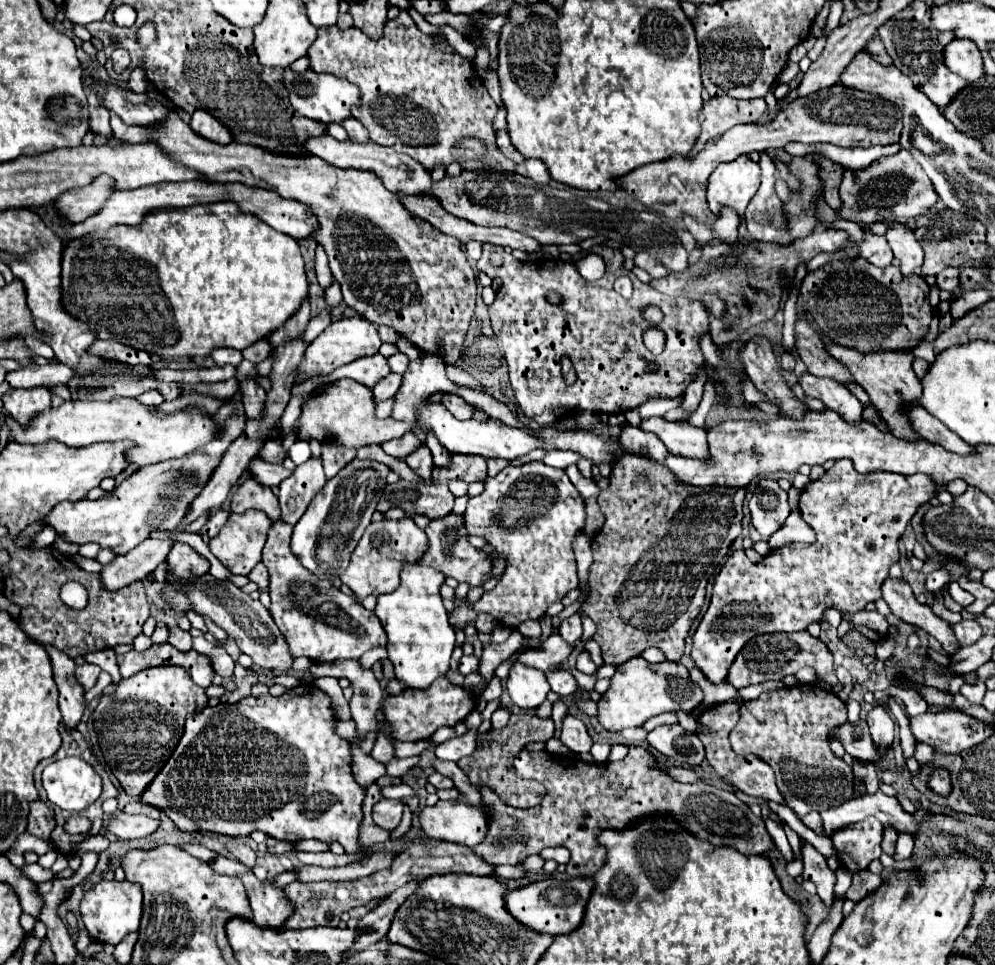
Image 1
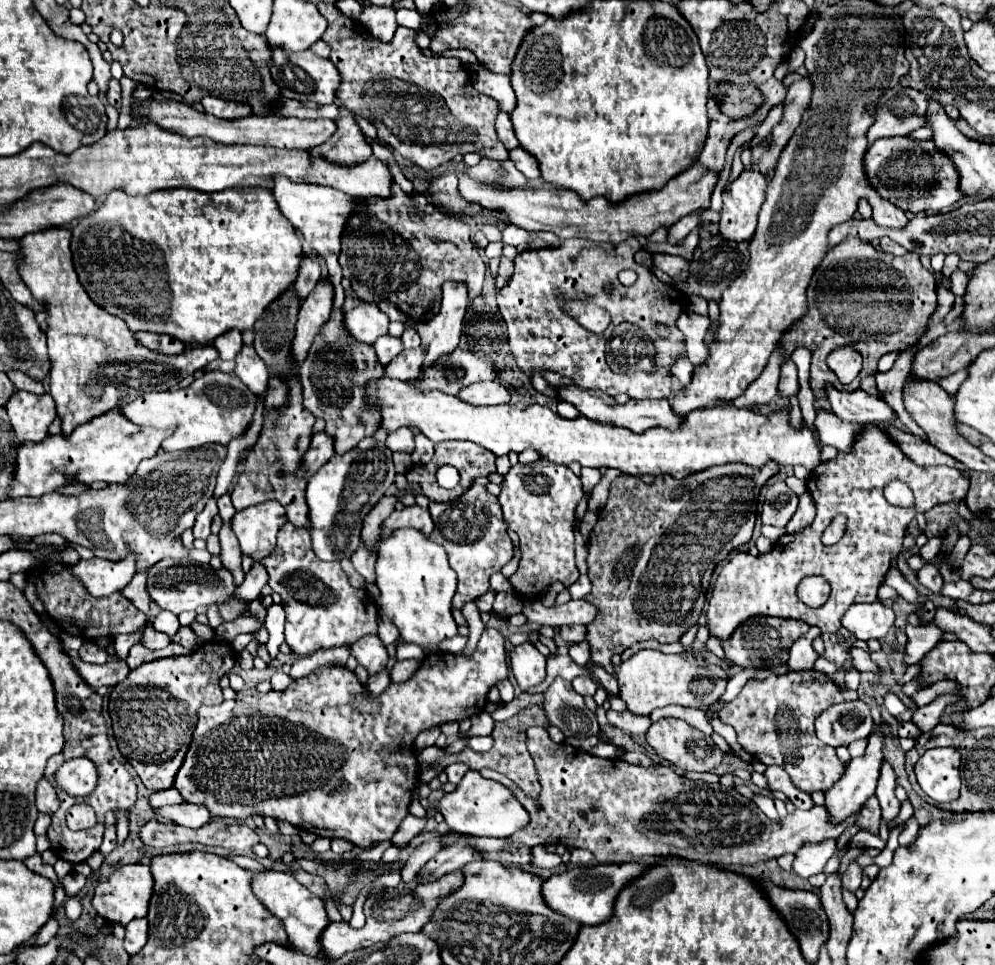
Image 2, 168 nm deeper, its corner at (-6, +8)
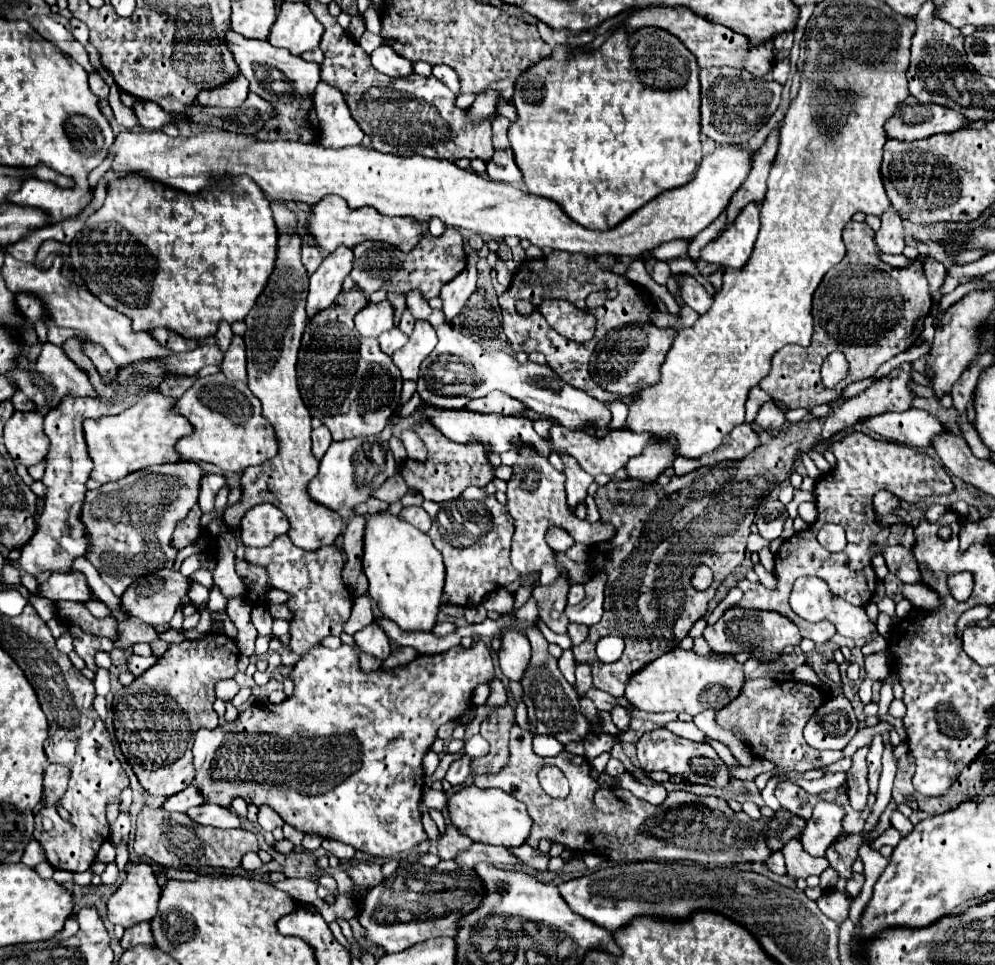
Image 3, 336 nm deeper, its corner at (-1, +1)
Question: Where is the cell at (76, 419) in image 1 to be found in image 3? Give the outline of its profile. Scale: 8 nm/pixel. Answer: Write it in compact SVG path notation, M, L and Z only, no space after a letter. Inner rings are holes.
M223 372L197 378L197 382L173 402L171 410L193 424L193 434L183 436L175 444L175 450L183 460L211 462L225 472L243 472L247 466L263 464L277 454L273 428L261 416L261 402L247 384L233 382L223 376Z

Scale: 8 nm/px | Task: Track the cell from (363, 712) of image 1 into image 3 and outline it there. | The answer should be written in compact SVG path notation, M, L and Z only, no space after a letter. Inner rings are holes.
M375 624L365 626L353 638L355 638L357 646L361 648L361 652L365 652L365 654L369 654L381 662L387 660L387 656L391 654L391 644L389 644L385 632Z

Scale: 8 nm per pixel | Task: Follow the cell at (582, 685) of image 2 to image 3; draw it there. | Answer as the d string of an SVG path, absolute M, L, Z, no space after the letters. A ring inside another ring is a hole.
M589 688L589 690L587 690L585 694L581 694L581 696L593 700L593 704L597 706L597 710L607 710L607 712L609 712L615 704L619 704L619 706L623 706L623 708L627 708L627 710L633 708L631 704L625 704L625 698L613 698L613 696L605 694L605 692L597 690L597 688Z

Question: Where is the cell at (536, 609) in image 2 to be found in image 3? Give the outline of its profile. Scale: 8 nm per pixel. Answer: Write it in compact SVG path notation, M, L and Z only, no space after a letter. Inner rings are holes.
M594 571L593 578L587 582L587 596L577 606L567 606L565 616L569 622L593 626L603 616L603 588L605 588L605 572Z

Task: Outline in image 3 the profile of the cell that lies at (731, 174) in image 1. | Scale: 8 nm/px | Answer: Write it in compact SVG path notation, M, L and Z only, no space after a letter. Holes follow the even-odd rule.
M749 202L739 216L703 250L701 258L723 268L741 268L753 250L759 232L759 204Z

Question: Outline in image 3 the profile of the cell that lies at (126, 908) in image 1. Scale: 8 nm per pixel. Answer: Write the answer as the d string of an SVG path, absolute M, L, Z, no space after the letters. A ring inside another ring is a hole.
M135 864L107 900L107 918L123 928L147 922L157 914L161 888L149 864Z

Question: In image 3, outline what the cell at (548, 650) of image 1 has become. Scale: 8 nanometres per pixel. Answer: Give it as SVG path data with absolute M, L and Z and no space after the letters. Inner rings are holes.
M569 624L569 638L573 642L573 646L579 646L585 638L587 638L587 626L583 624Z

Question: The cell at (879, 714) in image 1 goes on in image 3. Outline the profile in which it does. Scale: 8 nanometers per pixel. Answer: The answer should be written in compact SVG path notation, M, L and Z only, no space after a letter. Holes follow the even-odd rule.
M817 802L817 806L813 808L813 816L807 820L807 826L801 834L803 848L811 856L825 856L827 848L843 830L843 816L845 810L841 804Z

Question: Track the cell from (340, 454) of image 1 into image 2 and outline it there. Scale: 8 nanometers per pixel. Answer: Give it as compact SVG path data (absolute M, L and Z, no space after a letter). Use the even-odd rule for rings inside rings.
M316 337L306 361L300 367L304 387L304 407L326 421L326 431L334 437L336 453L348 453L360 439L374 435L380 427L378 405L366 401L366 381L372 377L382 379L384 367L378 365L378 357L372 345L362 345L354 339Z

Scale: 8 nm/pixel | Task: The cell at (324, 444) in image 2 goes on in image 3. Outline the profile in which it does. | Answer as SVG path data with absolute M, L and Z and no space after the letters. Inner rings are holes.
M319 426L319 428L315 428L313 430L313 456L317 458L317 460L321 460L323 458L323 454L327 452L327 448L331 446L331 434L329 434L329 430L325 428L325 426Z

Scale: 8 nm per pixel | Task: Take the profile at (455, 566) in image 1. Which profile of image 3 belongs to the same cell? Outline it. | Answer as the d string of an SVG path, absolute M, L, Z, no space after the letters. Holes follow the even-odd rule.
M467 488L457 500L449 500L445 504L425 500L423 508L433 518L433 526L427 534L445 560L447 576L441 596L443 604L477 606L489 592L519 580L509 560L513 518L505 504L497 502L495 496L485 494L483 488Z

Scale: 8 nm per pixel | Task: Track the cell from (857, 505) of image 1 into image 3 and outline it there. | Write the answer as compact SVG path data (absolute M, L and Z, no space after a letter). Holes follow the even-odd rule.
M853 430L853 432L847 432L841 440L831 442L829 450L835 454L837 466L815 482L815 506L819 510L819 516L807 530L793 534L789 540L785 540L781 544L779 552L775 554L773 574L777 572L777 576L775 576L777 588L769 590L769 588L761 586L759 582L749 582L747 578L743 578L737 582L737 588L743 592L743 598L735 604L737 608L775 610L775 612L787 616L789 620L793 620L799 626L801 636L813 640L815 644L829 642L835 634L835 628L827 620L805 622L803 618L799 618L799 616L795 616L794 612L791 612L791 608L787 604L787 594L791 592L791 586L795 580L803 574L825 578L833 596L847 600L849 604L855 604L855 606L865 606L877 588L875 570L871 566L871 558L875 556L873 546L883 550L887 544L887 538L891 534L891 526L885 526L875 518L875 512L873 512L875 492L889 490L895 496L903 498L905 502L915 504L915 502L923 502L925 498L931 498L931 496L947 496L955 490L951 476L943 470L943 466L913 446L877 440L859 430ZM825 522L835 522L845 528L845 532L847 532L845 550L833 554L829 550L823 550L823 546L819 546L815 534Z

